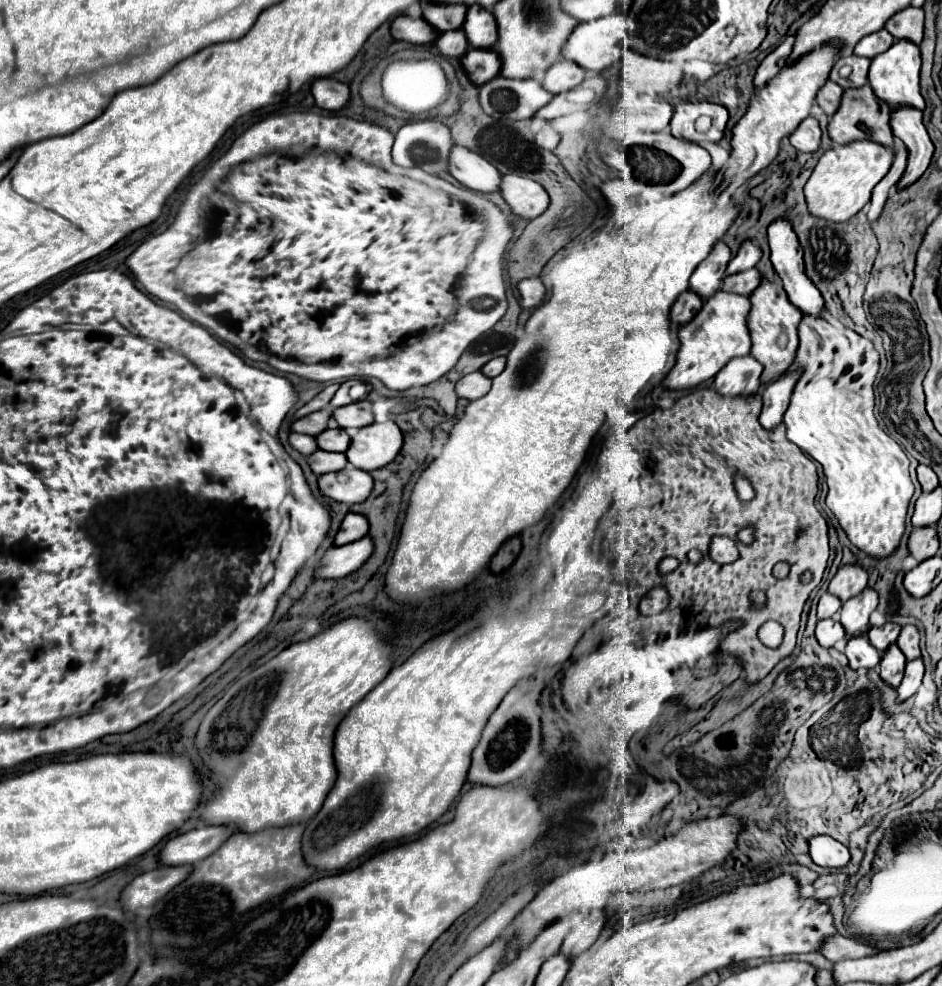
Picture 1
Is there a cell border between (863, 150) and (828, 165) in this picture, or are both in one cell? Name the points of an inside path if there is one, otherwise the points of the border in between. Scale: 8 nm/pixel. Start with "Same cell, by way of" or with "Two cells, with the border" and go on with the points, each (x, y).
Same cell, by way of (831, 167)

